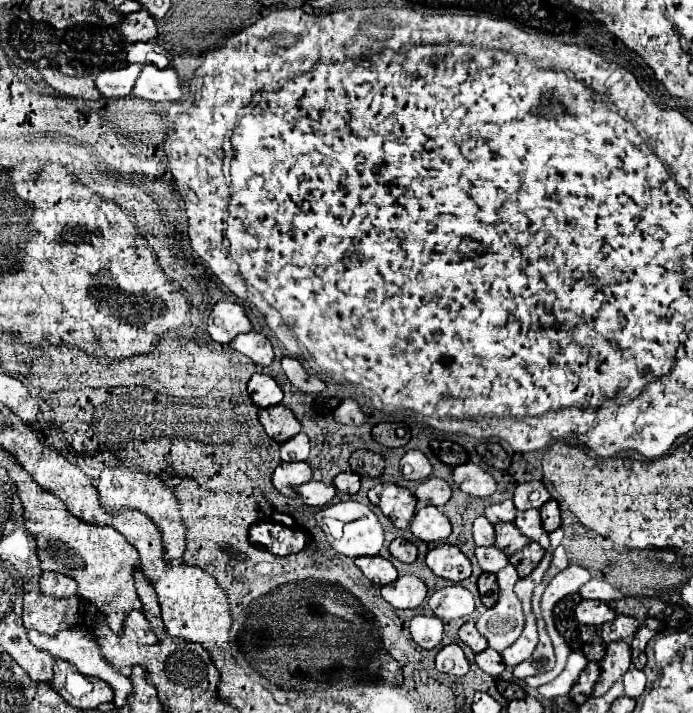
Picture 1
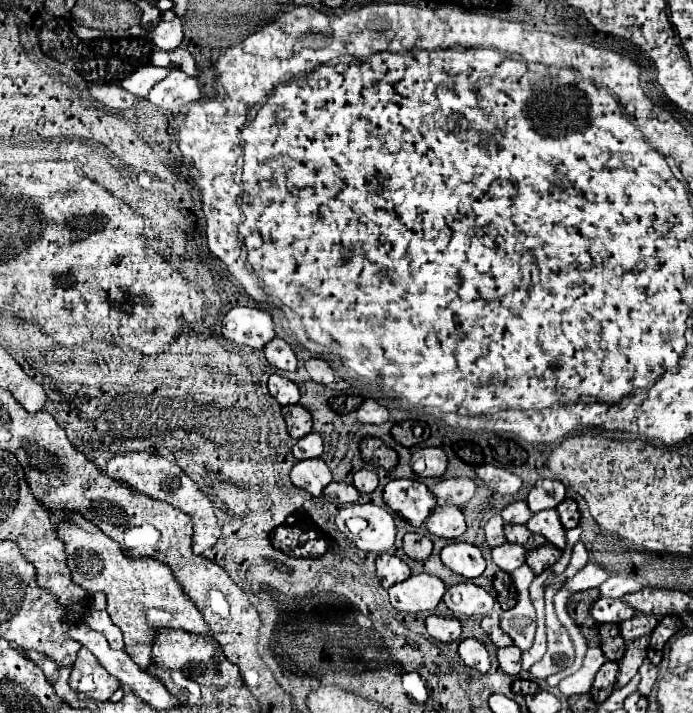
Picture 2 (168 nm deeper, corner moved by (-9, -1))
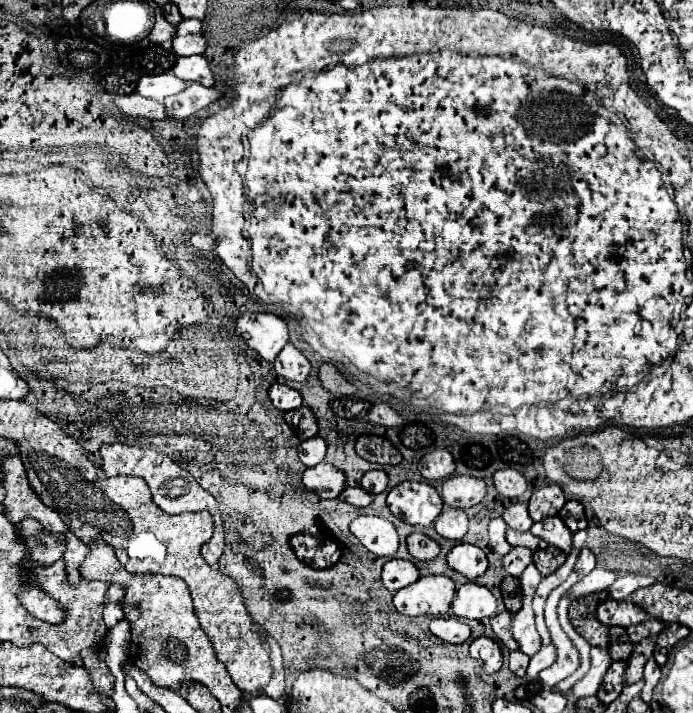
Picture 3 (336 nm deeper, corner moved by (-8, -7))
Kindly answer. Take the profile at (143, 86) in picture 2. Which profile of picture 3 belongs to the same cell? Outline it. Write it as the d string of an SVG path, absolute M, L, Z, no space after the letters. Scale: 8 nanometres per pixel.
M170 69L158 75L144 75L140 77L138 85L136 85L136 95L148 97L148 99L156 99L162 101L168 95L176 95L178 91L184 91L188 87L186 81L178 79Z

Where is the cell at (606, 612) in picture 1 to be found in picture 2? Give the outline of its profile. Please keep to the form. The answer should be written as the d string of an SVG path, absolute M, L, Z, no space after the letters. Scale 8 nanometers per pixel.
M597 599L591 607L591 615L597 623L621 623L635 615L635 611L621 599Z

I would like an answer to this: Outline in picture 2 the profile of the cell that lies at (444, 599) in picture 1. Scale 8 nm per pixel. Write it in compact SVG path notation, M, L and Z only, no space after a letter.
M459 583L445 591L443 603L455 615L487 615L495 599L475 583Z

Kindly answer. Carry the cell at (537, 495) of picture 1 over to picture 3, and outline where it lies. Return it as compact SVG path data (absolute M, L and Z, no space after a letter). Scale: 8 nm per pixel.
M546 485L532 493L530 497L530 517L532 521L540 521L546 517L558 515L558 511L564 507L566 497L558 485Z

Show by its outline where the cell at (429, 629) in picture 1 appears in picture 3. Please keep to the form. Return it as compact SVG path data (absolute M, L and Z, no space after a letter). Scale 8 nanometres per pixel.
M436 617L430 621L430 631L446 641L446 643L452 643L452 645L458 645L458 643L464 643L470 639L470 627L458 619L442 619L442 617Z

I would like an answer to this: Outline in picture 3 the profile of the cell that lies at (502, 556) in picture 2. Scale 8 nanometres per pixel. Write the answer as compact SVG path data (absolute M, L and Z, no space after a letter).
M512 547L508 555L504 555L504 569L518 577L532 563L532 551L528 547Z

